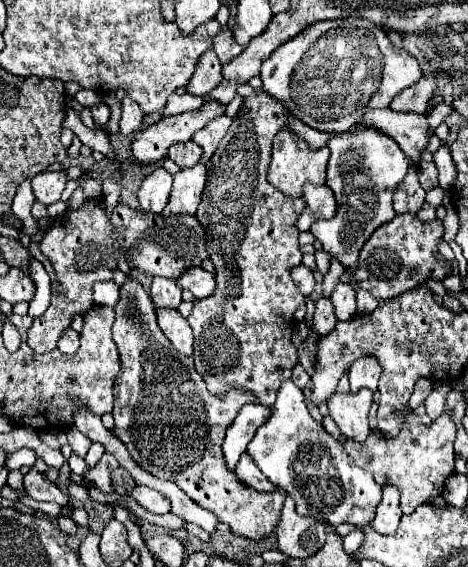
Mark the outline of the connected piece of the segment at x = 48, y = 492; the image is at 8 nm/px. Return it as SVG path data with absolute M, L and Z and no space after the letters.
M31 468L31 470L25 474L25 492L27 492L27 496L31 496L33 500L57 502L61 508L67 508L67 506L69 506L67 494L63 494L45 474L37 472L35 468Z

